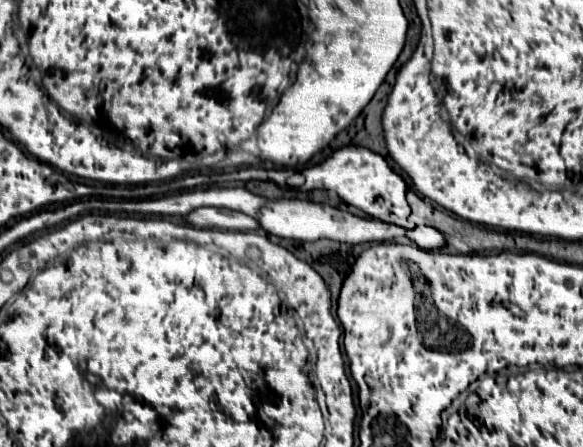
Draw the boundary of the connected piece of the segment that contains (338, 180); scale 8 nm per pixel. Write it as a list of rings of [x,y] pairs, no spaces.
[[[361,145],[339,147],[323,163],[313,165],[313,167],[305,167],[301,171],[293,171],[293,169],[255,169],[255,167],[233,171],[233,181],[251,181],[251,179],[273,181],[279,187],[297,187],[301,191],[313,191],[313,189],[335,191],[345,203],[365,211],[367,215],[371,215],[375,219],[381,219],[381,221],[393,223],[393,225],[401,225],[405,229],[415,227],[415,223],[409,221],[411,209],[409,209],[407,199],[405,199],[407,183],[403,181],[403,177],[399,173],[395,173],[387,165],[387,161],[379,153],[369,151]]]

